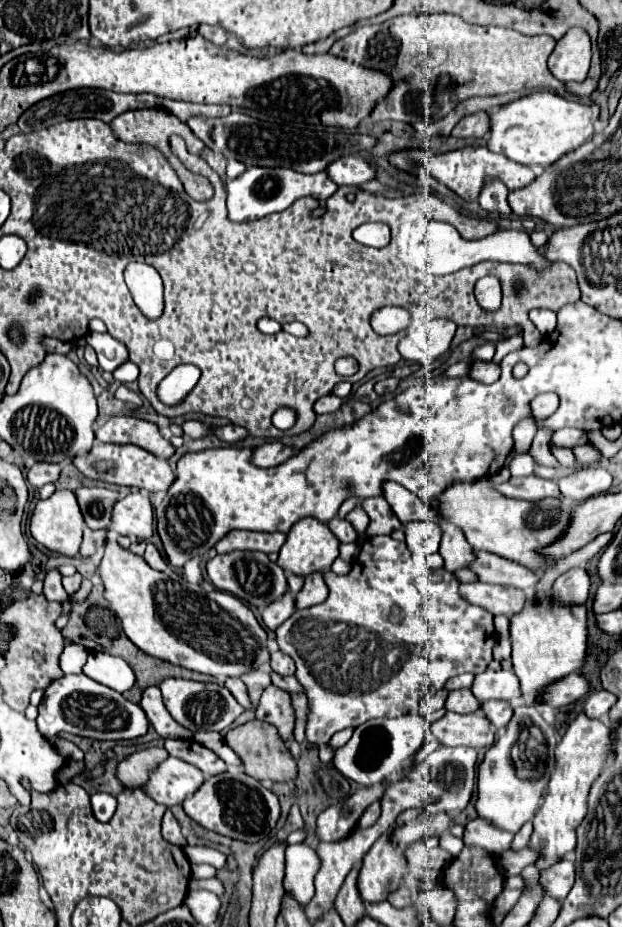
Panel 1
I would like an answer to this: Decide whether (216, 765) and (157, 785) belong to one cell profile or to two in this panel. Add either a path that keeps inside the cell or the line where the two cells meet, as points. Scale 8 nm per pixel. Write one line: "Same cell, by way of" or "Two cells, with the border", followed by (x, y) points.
Two cells, with the border (170, 756), (194, 765), (203, 772), (206, 778)

